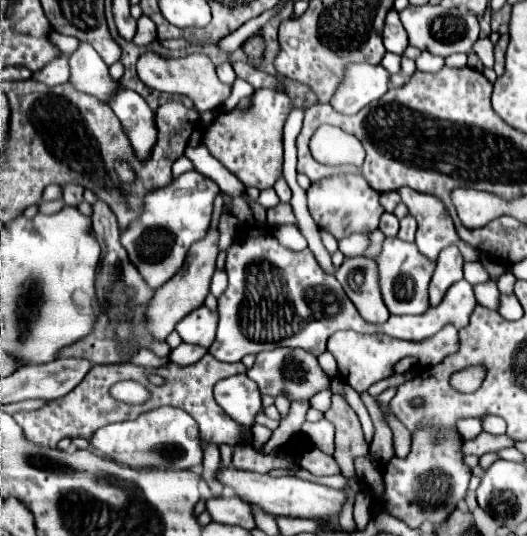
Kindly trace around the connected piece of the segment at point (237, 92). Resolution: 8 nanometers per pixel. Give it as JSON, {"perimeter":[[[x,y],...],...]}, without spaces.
{"perimeter":[[[236,78],[236,82],[232,84],[232,94],[230,94],[230,98],[226,100],[226,104],[224,104],[224,110],[226,110],[226,112],[234,110],[236,104],[240,102],[240,98],[250,96],[252,92],[254,92],[254,88],[252,88],[248,82],[244,82],[242,78]]]}

